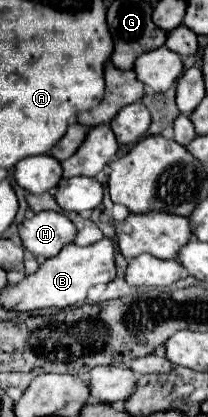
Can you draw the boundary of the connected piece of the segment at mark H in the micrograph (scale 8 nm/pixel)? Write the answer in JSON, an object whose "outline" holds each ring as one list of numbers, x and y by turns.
{"outline":[[38,212,20,224,22,246,38,260,56,256,76,236,76,226,60,212]]}

